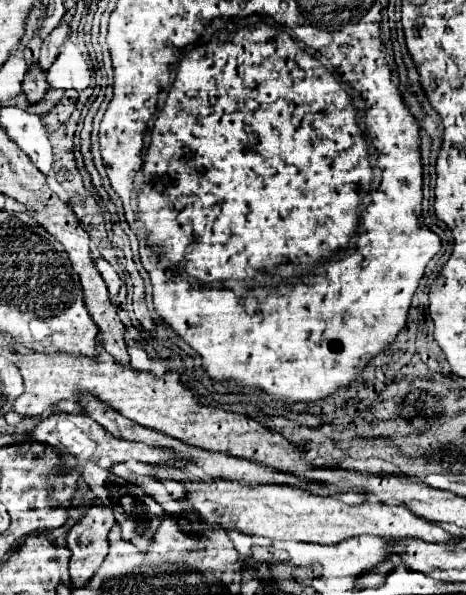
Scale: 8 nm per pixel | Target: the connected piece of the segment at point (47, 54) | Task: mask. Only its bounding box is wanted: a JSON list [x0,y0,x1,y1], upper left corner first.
[39,20,69,70]

